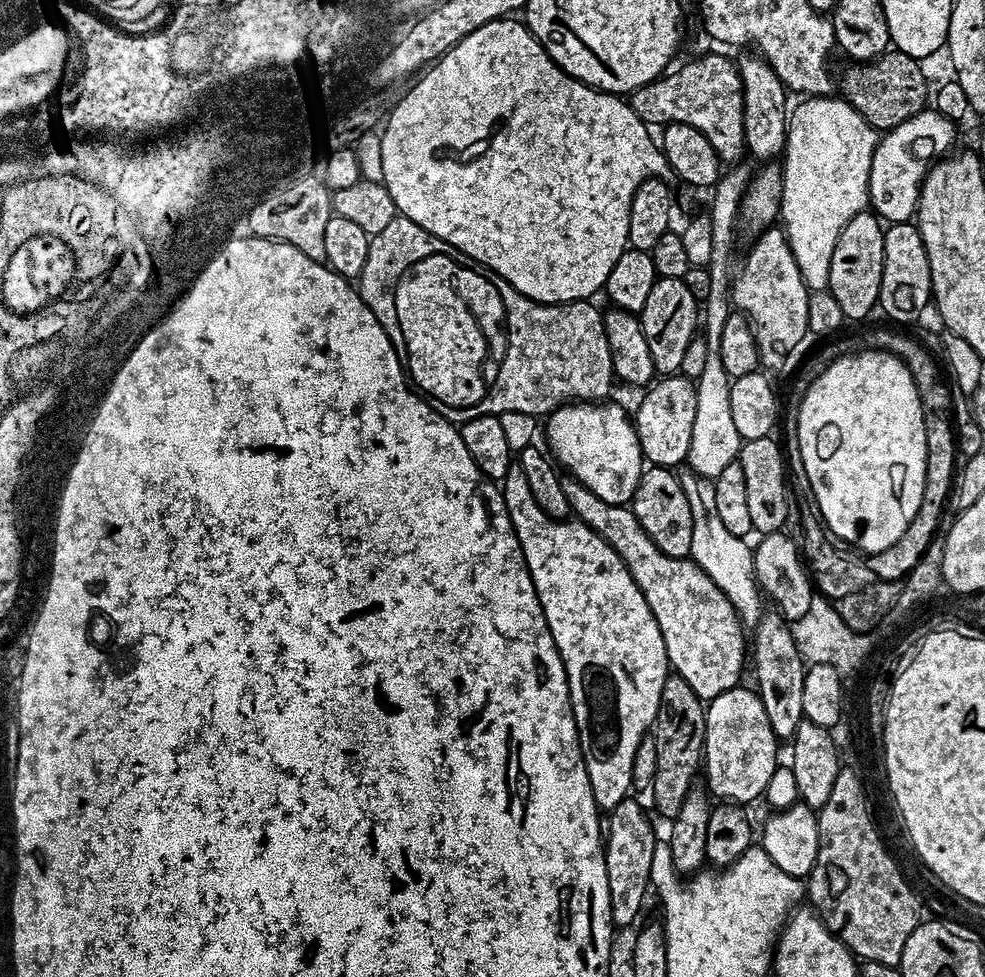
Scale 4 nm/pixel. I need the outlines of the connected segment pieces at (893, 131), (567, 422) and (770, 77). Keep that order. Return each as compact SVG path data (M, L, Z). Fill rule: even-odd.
M925 110L906 118L902 126L887 129L877 139L874 158L870 162L868 202L871 211L888 224L907 224L915 217L920 188L930 165L949 155L956 140L957 125L934 110Z
M569 402L562 404L553 412L548 413L546 417L548 425L545 428L543 425L542 436L543 439L544 436L548 439L547 451L551 453L555 463L567 475L573 476L578 482L582 482L582 486L586 486L586 490L598 494L598 498L602 498L602 502L627 505L631 501L634 490L640 481L640 476L645 470L646 461L640 449L636 425L629 409L627 412L626 409L619 408L616 404L608 403Z
M751 54L738 60L740 81L742 82L742 102L744 103L744 147L749 157L764 160L760 162L772 162L775 158L783 157L784 147L788 145L788 117L790 115L790 93L784 83L774 74L774 70L765 62L759 54Z

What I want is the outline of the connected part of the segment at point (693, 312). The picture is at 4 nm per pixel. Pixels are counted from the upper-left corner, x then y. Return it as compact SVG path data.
M657 279L654 290L650 290L650 298L646 298L646 306L638 313L646 342L650 345L650 358L654 358L654 366L661 377L679 373L686 346L690 346L697 335L698 300L696 304L696 296L688 289L688 283L687 279Z

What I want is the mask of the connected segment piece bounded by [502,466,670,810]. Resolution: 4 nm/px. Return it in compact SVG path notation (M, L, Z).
M518 466L512 467L506 474L506 478L502 482L502 491L506 502L506 510L510 514L510 522L514 526L516 537L522 546L522 554L526 558L526 566L532 575L536 597L538 602L542 602L542 610L546 614L546 622L550 634L554 638L554 646L560 651L560 657L564 663L572 713L574 714L576 729L580 735L580 749L584 755L586 770L590 778L590 790L594 790L597 808L611 810L614 806L618 806L618 802L629 799L631 792L628 791L632 788L632 771L636 768L636 755L640 752L640 743L643 742L644 736L646 740L652 725L656 723L658 706L662 698L662 686L670 674L666 642L662 642L662 630L658 630L658 622L654 618L650 606L646 606L646 598L642 598L642 590L638 590L638 582L634 582L630 570L622 562L622 558L614 550L614 546L610 546L610 542L603 540L597 532L590 530L590 526L586 526L578 519L554 520L545 514L542 506L538 506L538 502L534 502L534 498L530 494L530 486L526 486L526 474L522 474L522 470Z

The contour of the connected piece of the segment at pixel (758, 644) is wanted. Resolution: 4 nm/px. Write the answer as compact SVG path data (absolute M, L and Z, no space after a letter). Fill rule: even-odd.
M775 610L761 611L759 620L754 625L754 631L750 636L750 660L756 663L755 691L760 693L762 706L766 706L766 718L770 718L770 730L774 730L777 741L791 741L792 736L798 730L798 726L804 720L802 710L802 682L806 671L806 661L800 656L798 646L795 644L792 624L785 620L781 612Z

